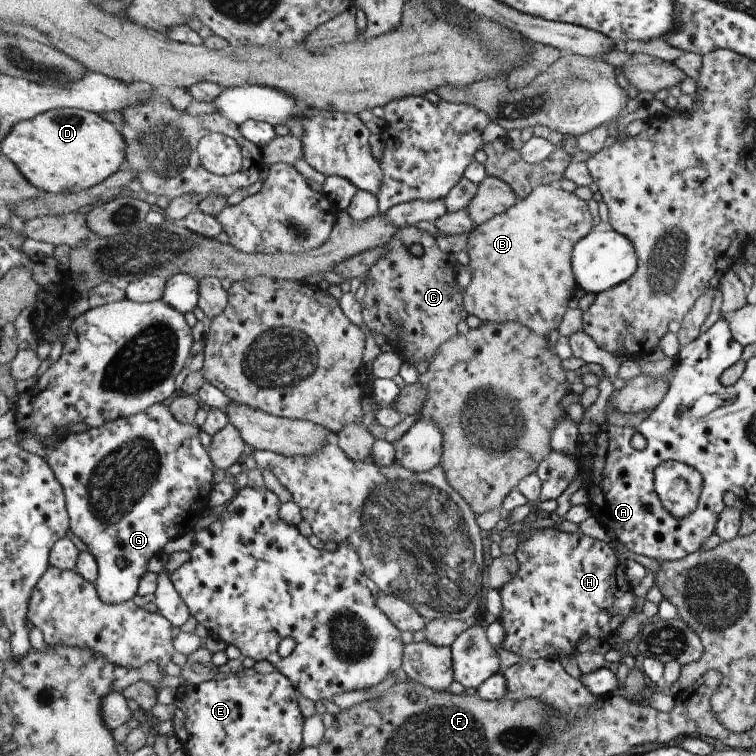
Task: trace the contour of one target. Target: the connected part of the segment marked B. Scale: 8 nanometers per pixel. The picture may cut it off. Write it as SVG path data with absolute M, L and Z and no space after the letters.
M540 185L533 190L528 198L519 200L515 206L507 210L507 213L499 214L499 216L495 216L491 221L485 222L481 226L477 225L477 230L471 232L468 236L468 248L465 251L470 259L470 263L467 266L472 275L472 281L465 289L464 294L464 304L469 315L478 317L482 323L497 322L497 324L505 324L507 322L521 322L521 324L525 324L527 328L531 328L531 330L536 334L541 334L541 336L549 336L551 330L559 331L565 314L569 311L569 300L573 298L573 286L577 286L574 267L572 266L575 246L593 230L593 216L591 216L591 210L587 210L588 208L589 204L585 200L581 200L581 198L571 192L565 192L561 188L553 188L550 185Z

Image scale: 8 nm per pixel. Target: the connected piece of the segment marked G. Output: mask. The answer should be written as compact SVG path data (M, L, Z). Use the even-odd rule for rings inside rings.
M153 404L151 408L127 416L127 418L119 418L101 426L82 426L69 432L63 441L56 444L48 455L47 462L51 466L51 470L55 472L59 483L62 484L67 498L67 514L69 514L70 530L79 537L87 546L97 560L99 575L95 580L95 585L99 597L106 604L124 604L131 601L138 594L138 588L142 582L143 576L147 574L147 566L149 560L153 557L163 556L163 550L167 546L169 540L181 538L181 536L190 536L194 533L197 522L203 518L203 514L210 507L210 499L212 491L214 490L215 480L215 464L212 462L210 452L201 444L199 432L203 431L201 427L191 424L179 422L177 418L171 413L169 407L165 404Z

